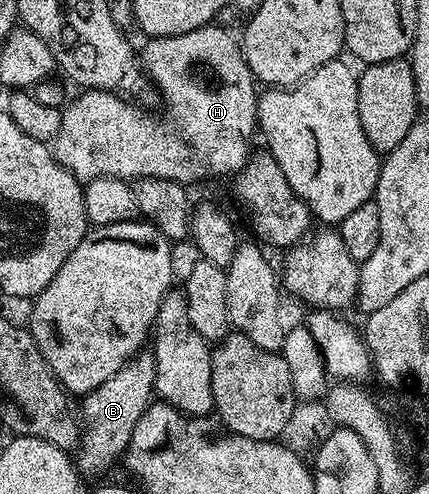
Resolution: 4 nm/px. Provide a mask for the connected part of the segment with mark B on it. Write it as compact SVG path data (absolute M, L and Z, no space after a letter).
M140 351L108 383L100 383L100 387L93 389L91 393L85 394L80 401L80 444L76 450L76 468L83 478L98 477L101 473L109 471L116 457L121 458L126 452L126 444L130 441L130 432L133 431L140 415L152 404L155 396L154 380L156 379L156 363L153 352Z

